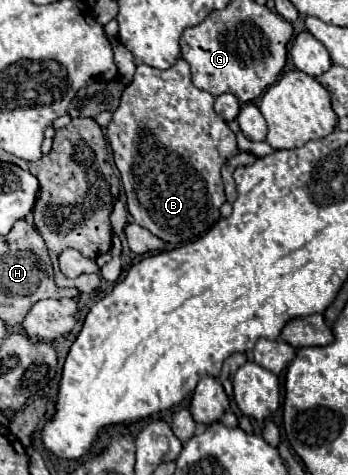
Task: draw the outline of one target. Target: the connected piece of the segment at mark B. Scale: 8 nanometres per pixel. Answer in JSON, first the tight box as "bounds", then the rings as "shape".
{"bounds":[107,58,239,244],"shape":[[[183,58],[167,70],[137,66],[135,80],[125,88],[121,104],[107,126],[113,160],[121,172],[123,190],[127,194],[129,214],[139,226],[167,244],[183,244],[203,236],[219,220],[219,208],[225,202],[221,168],[239,148],[227,122],[215,114],[213,100],[209,92],[199,90],[191,82],[189,64]]]}

